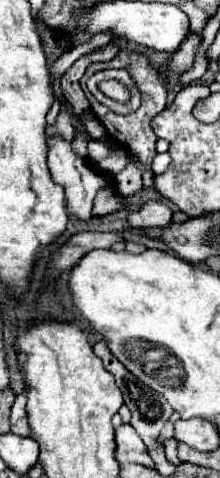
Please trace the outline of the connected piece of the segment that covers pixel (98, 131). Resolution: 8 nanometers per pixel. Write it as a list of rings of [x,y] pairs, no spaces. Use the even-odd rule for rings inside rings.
[[[84,116],[84,126],[90,138],[102,138],[104,136],[104,126],[100,126],[98,118],[94,116]]]

